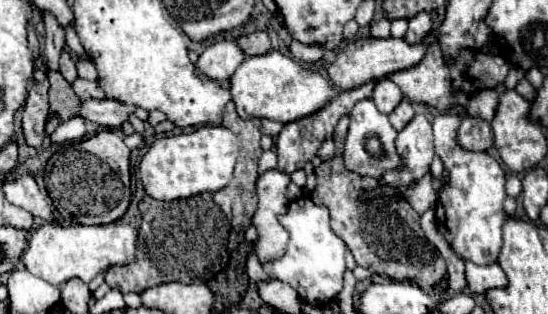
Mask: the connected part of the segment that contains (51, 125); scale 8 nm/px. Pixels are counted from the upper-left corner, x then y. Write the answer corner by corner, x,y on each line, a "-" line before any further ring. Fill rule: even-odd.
48,72
48,80
50,80
50,118
46,124
46,132
52,134
64,120
78,116
82,102
60,72

